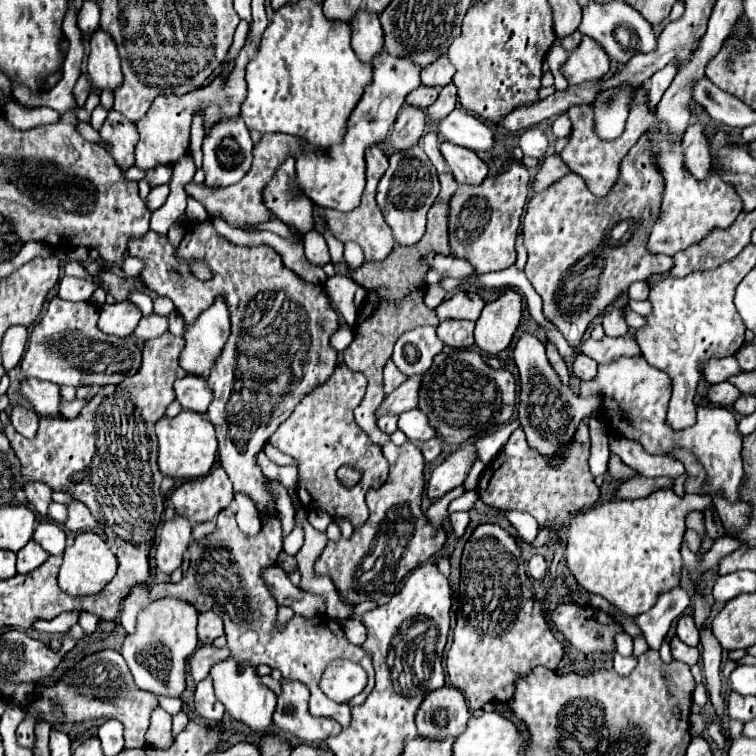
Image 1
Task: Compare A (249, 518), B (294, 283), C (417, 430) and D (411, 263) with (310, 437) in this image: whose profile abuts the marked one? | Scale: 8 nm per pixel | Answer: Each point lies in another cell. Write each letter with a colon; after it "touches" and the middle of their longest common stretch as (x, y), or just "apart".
A: apart
B: touches (301, 401)
C: apart
D: touches (360, 402)

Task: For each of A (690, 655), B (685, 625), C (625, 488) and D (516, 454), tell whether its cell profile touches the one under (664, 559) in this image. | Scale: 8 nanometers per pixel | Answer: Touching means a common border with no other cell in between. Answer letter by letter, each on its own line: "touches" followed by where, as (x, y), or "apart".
A: apart
B: apart
C: touches (644, 496)
D: touches (582, 512)

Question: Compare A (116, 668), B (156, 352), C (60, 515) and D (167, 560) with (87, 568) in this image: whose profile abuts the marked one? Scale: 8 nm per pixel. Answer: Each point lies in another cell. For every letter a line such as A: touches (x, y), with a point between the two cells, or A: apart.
A: apart
B: touches (110, 580)
C: apart
D: apart

